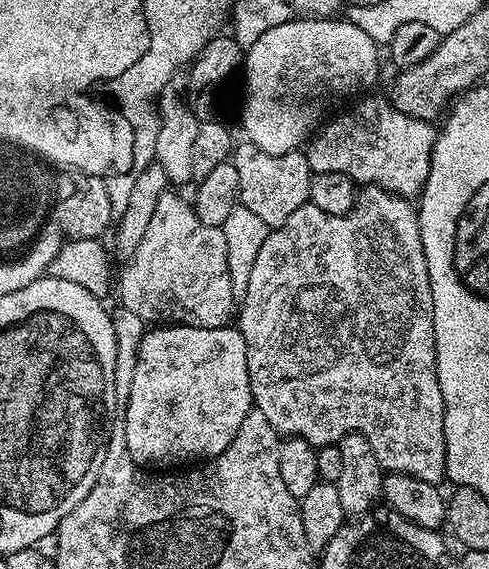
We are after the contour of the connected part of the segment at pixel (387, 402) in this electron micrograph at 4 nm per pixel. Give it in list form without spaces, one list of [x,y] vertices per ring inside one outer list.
[[[365,185],[356,192],[353,207],[346,215],[323,213],[323,209],[312,205],[295,209],[284,225],[270,230],[267,241],[263,241],[263,249],[259,249],[259,257],[255,257],[255,265],[251,265],[247,297],[239,303],[239,330],[247,345],[247,373],[251,377],[254,408],[264,413],[278,435],[305,439],[312,447],[319,448],[336,445],[345,435],[359,431],[367,441],[371,441],[371,449],[375,449],[375,457],[379,457],[386,472],[419,477],[419,481],[441,485],[446,482],[447,449],[443,433],[445,406],[435,357],[433,294],[421,226],[417,220],[418,208],[409,203],[412,202],[406,196],[392,195],[382,187]]]

